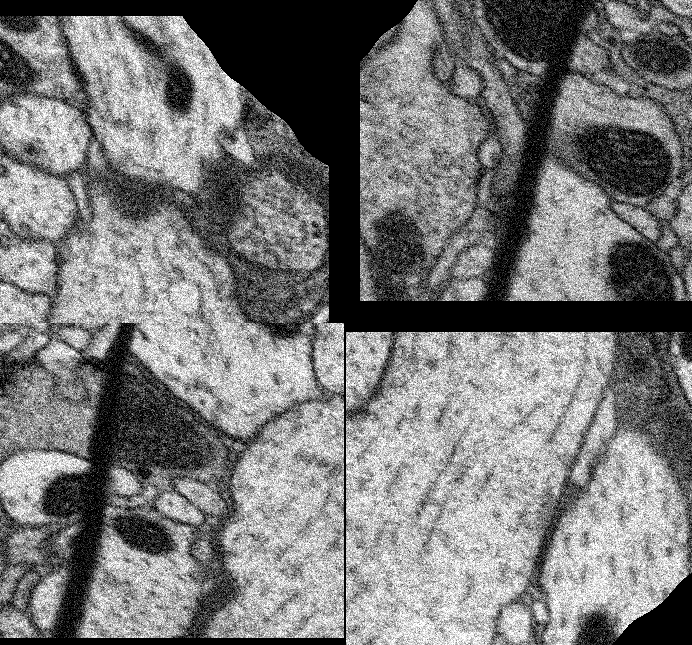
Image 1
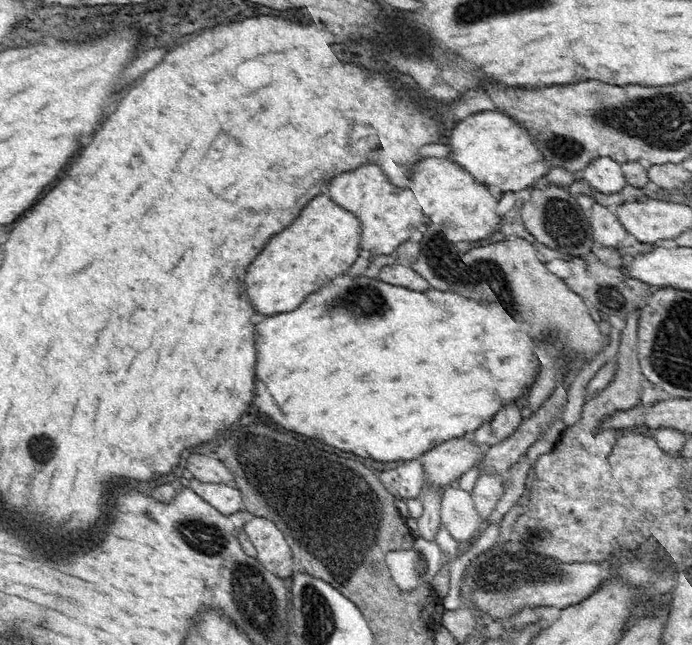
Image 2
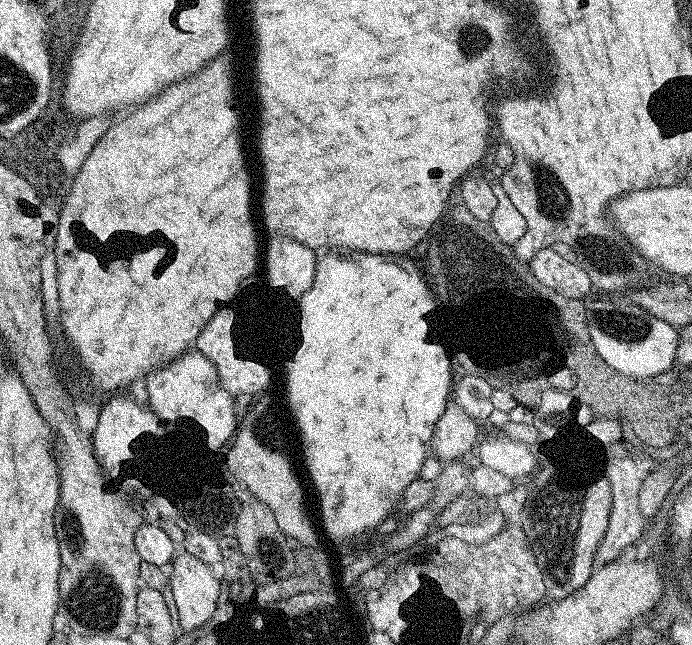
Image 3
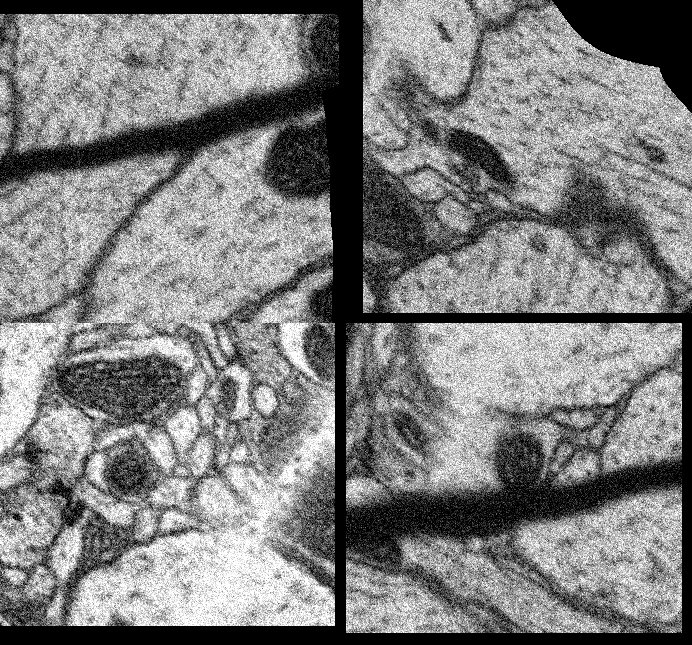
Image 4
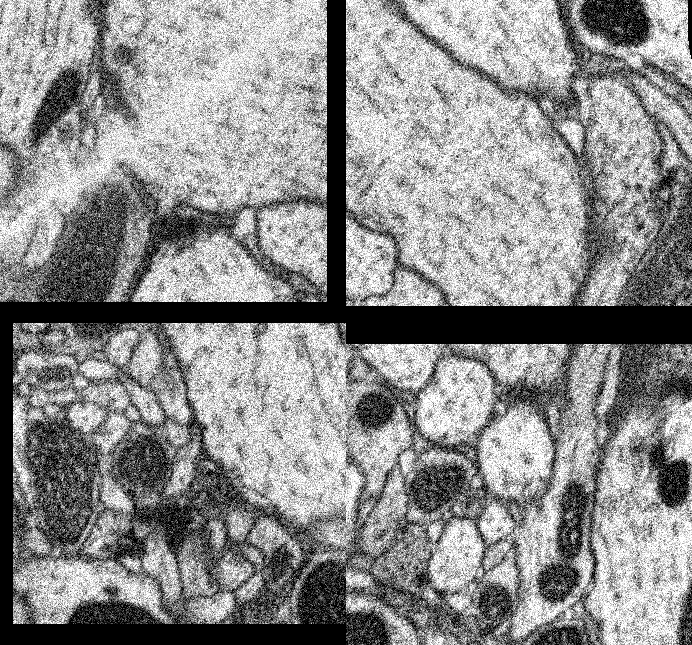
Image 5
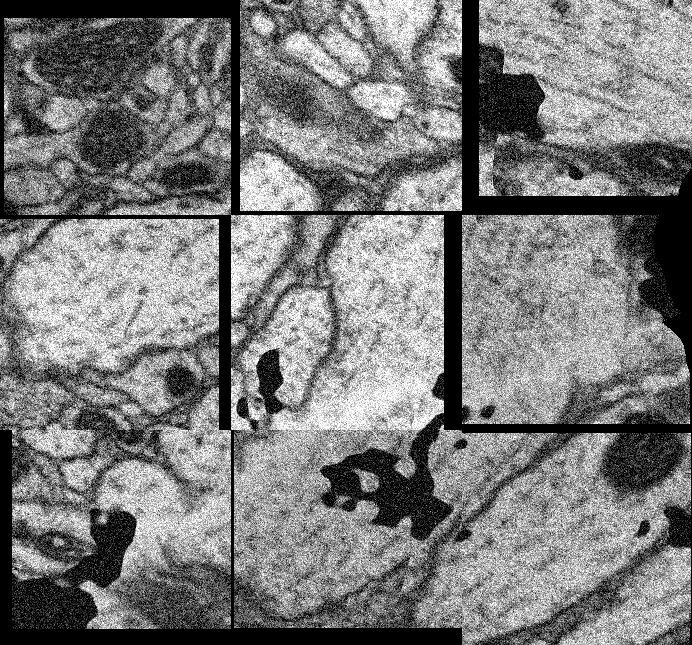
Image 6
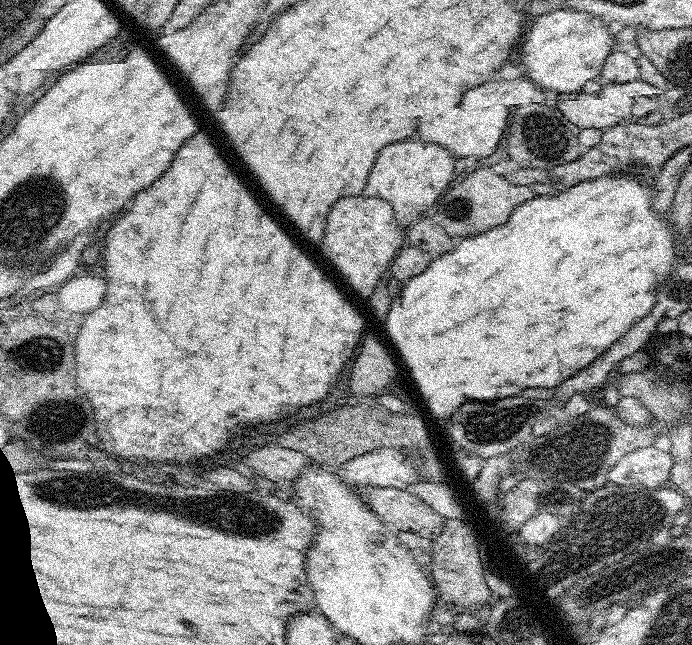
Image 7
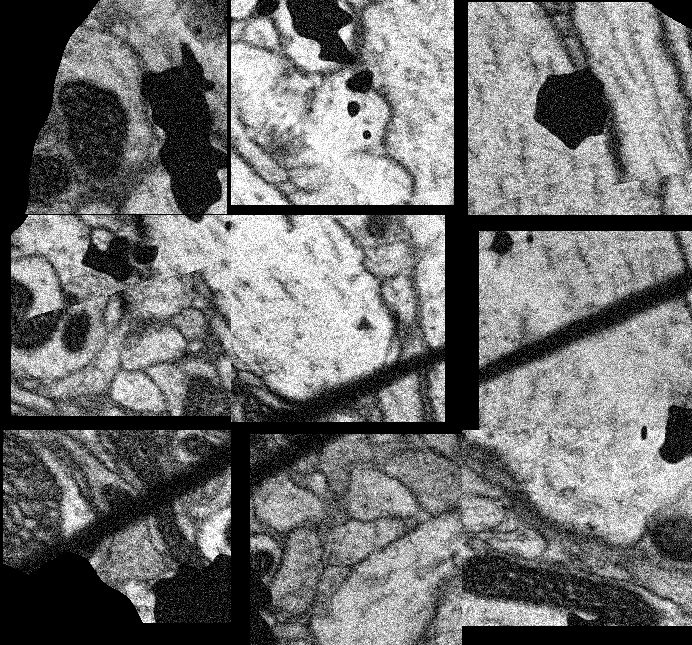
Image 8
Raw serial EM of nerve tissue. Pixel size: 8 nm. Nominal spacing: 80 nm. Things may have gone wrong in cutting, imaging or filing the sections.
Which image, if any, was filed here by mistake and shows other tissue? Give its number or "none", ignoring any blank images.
none

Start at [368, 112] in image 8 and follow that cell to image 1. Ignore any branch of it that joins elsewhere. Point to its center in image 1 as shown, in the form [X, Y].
[39, 204]

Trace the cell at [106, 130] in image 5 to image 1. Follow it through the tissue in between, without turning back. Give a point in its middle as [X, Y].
[204, 496]

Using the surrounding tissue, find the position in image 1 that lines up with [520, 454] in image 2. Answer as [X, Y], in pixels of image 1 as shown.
[482, 218]

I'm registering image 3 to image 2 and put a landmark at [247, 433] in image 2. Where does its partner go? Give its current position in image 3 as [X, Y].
[442, 241]

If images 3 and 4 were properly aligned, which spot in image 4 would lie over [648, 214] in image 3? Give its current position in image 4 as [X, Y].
[447, 44]

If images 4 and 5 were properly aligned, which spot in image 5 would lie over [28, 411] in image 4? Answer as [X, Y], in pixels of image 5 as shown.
[104, 571]

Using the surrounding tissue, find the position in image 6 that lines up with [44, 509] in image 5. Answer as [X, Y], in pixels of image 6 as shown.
[67, 42]

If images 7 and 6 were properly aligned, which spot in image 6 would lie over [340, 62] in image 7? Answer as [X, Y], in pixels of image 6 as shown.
[311, 537]

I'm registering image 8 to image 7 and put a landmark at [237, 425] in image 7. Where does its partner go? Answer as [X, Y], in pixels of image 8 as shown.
[518, 491]

